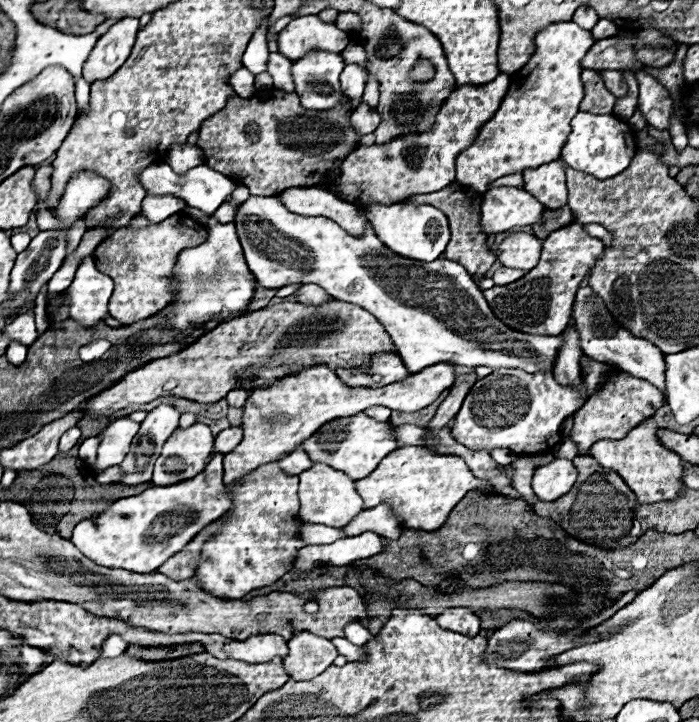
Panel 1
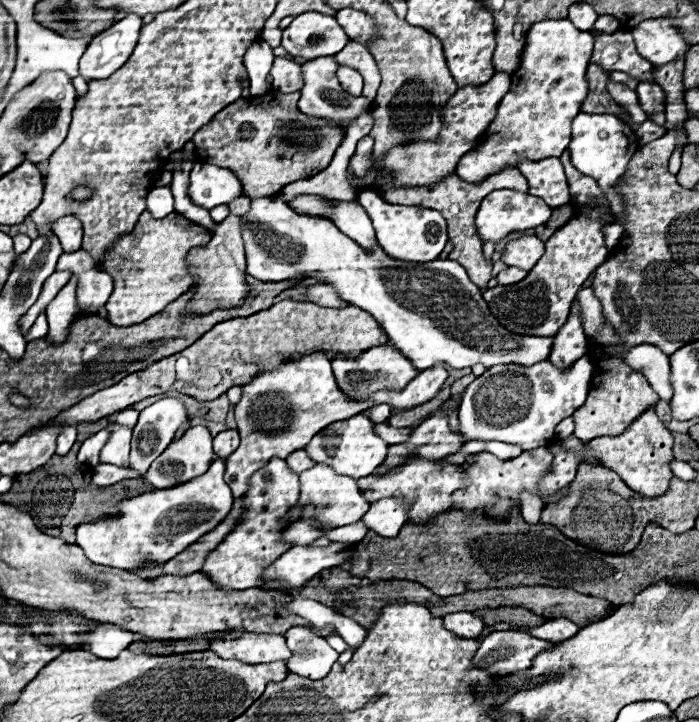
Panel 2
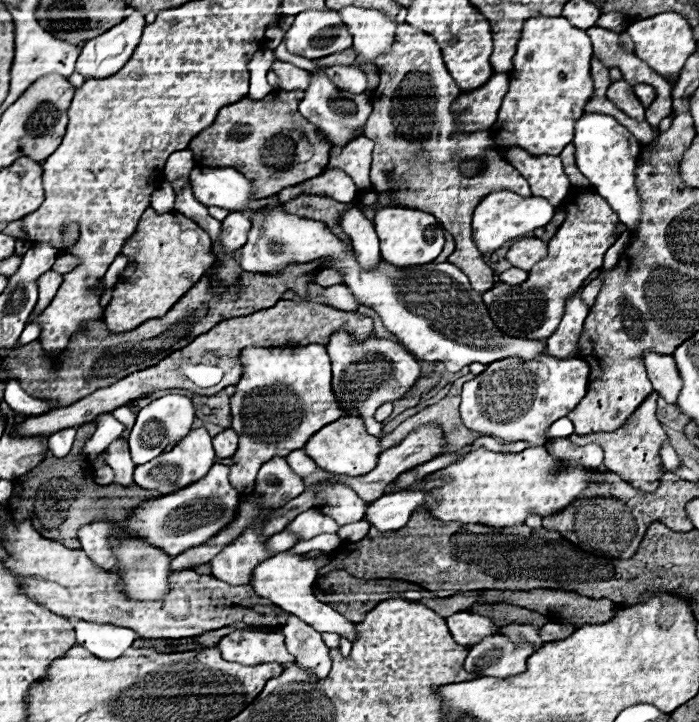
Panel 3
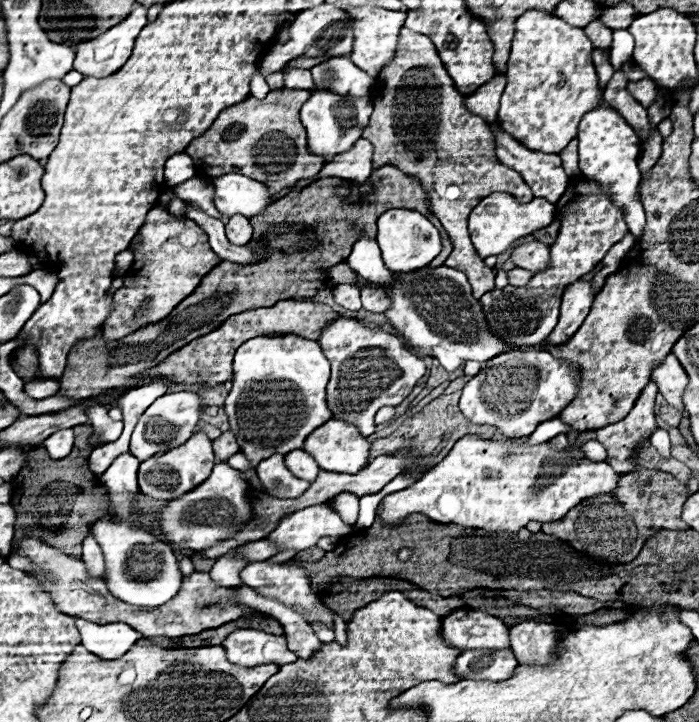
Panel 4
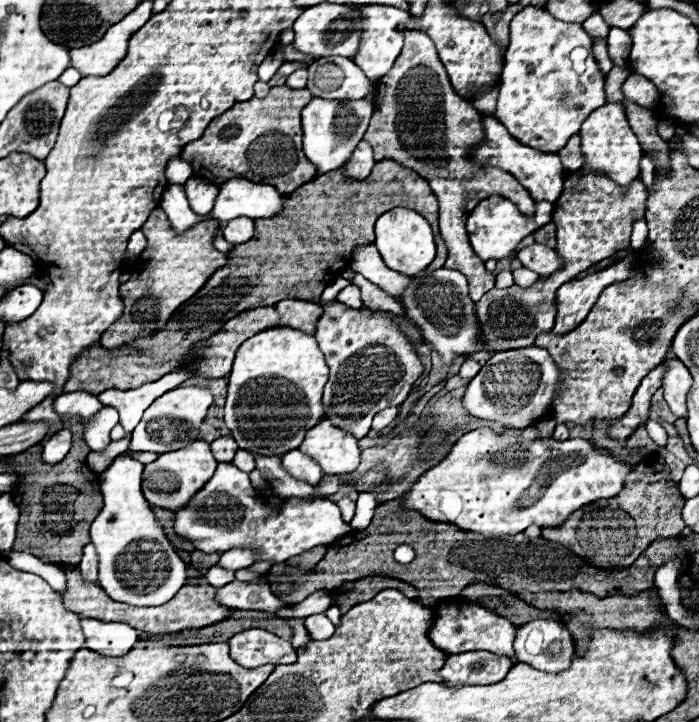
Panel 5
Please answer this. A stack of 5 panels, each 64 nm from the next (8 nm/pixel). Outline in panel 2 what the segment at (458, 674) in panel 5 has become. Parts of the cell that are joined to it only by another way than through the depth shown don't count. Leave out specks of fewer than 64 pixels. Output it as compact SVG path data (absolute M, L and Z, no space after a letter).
M526 628L494 632L480 640L472 664L498 676L516 674L528 670L532 666L532 656L544 648L552 648L552 642L534 638Z

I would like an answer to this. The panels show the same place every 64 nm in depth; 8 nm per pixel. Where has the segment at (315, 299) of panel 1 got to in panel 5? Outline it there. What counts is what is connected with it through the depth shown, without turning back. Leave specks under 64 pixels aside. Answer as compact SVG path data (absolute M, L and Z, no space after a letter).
M348 284L344 288L344 292L340 292L340 296L336 300L344 302L350 308L362 308L362 294L360 294L360 288L354 286L354 284Z

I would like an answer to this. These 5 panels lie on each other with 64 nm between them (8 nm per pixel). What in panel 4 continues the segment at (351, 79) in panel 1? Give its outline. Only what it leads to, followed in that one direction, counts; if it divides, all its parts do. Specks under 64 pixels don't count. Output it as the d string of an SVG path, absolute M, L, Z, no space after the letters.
M346 56L328 58L326 62L316 64L310 72L316 90L328 88L332 94L340 96L368 96L374 84L374 78L370 78L364 70L356 68L356 64L352 64L352 60Z

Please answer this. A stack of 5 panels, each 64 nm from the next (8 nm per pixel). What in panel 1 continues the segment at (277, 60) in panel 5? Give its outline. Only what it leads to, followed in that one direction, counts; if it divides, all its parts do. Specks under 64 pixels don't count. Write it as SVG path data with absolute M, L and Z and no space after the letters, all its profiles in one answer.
M316 14L294 18L278 38L280 54L290 60L298 60L312 50L324 52L342 52L348 46L348 34L336 24L322 22Z

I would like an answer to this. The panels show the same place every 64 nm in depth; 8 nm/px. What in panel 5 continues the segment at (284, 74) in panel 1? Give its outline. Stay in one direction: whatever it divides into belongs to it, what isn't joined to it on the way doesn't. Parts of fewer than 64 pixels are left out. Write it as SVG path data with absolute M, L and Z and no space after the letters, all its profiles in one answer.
M300 68L288 76L286 84L290 88L306 88L306 80L308 80L308 72L306 72L306 68Z

